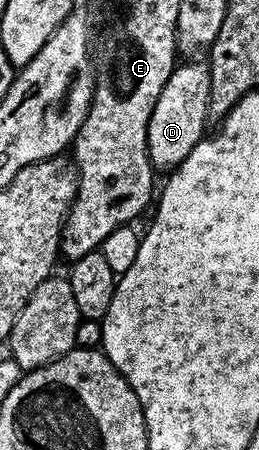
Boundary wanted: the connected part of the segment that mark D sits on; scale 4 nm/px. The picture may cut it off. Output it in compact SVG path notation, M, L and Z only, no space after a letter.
M188 58L177 63L173 68L170 78L166 78L166 86L162 86L162 94L158 94L158 102L154 102L154 110L150 114L150 122L146 130L146 146L148 157L153 169L157 173L170 174L198 146L198 142L205 139L204 127L210 124L208 118L208 103L210 102L210 70L207 63L200 58Z

